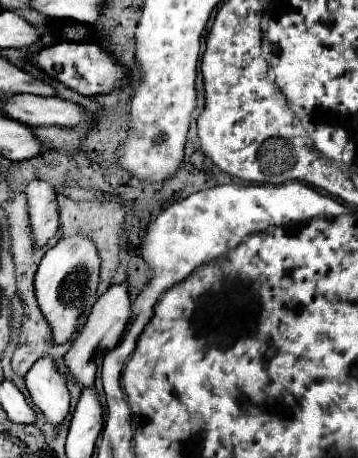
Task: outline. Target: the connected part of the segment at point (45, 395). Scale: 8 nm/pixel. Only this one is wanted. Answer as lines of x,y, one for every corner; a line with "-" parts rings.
42,356
26,374
26,386
32,402
44,412
52,424
60,424
70,408
70,394
64,376
56,368
52,356

